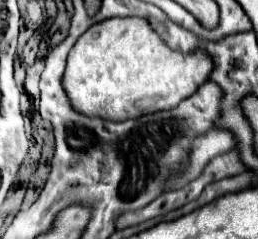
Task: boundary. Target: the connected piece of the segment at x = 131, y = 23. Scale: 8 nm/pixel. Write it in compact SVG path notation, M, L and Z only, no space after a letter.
M113 17L85 31L69 53L63 89L79 113L107 121L127 121L145 113L177 107L203 85L213 69L203 51L183 55L169 49L161 37L139 17Z

